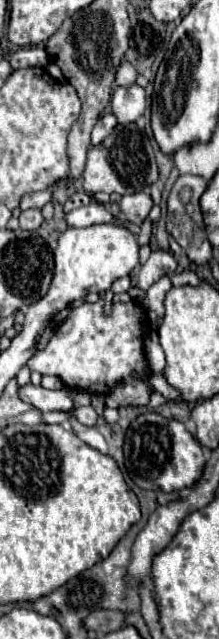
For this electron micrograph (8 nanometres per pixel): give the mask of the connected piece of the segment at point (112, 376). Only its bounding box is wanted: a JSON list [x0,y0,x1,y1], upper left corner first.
[27,301,147,395]

